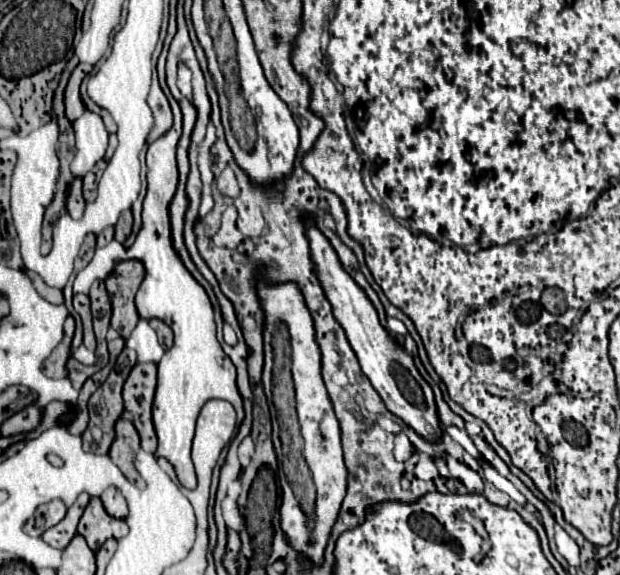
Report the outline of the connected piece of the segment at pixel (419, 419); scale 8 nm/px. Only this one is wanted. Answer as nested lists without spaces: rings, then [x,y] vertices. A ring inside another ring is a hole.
[[[308,222],[306,224],[306,234],[310,238],[310,250],[312,250],[312,260],[316,264],[318,280],[326,292],[326,298],[330,300],[334,308],[334,316],[344,328],[348,342],[352,350],[356,352],[362,372],[368,376],[380,398],[384,400],[386,408],[398,416],[406,426],[410,426],[418,436],[422,436],[428,442],[440,442],[442,438],[442,424],[438,418],[436,402],[432,396],[432,388],[426,384],[426,380],[418,374],[412,356],[394,344],[394,340],[388,336],[388,332],[380,326],[378,314],[372,306],[372,302],[366,298],[366,294],[358,288],[358,284],[342,270],[338,256],[330,242],[322,236],[322,232]]]

